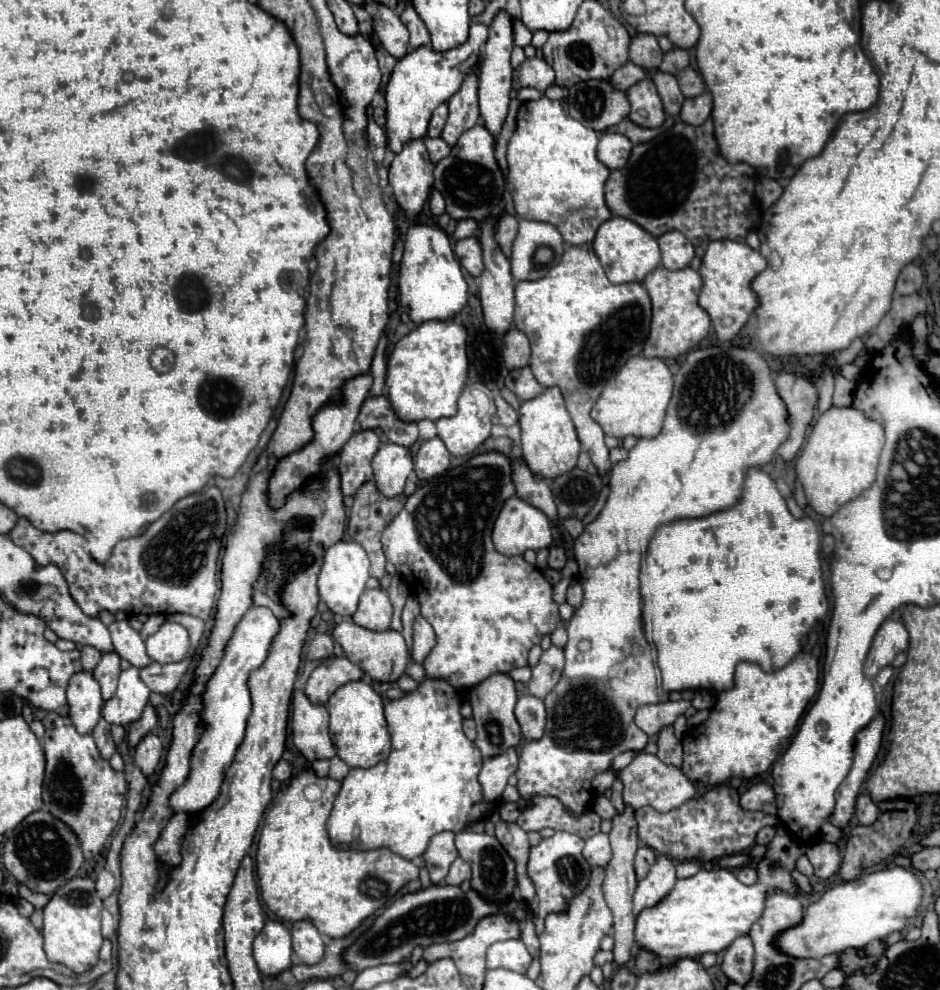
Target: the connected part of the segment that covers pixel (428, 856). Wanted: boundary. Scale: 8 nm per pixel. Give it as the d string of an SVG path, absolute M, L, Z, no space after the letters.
M438 833L436 837L432 837L432 841L424 853L424 861L430 871L432 883L444 881L444 877L448 875L448 869L456 857L458 857L458 851L454 847L454 833Z

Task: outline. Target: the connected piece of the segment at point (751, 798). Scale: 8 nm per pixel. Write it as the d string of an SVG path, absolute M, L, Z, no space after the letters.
M768 783L752 785L746 793L742 793L740 805L742 805L742 809L748 809L748 811L762 811L762 813L768 813L774 817L778 815L776 795Z

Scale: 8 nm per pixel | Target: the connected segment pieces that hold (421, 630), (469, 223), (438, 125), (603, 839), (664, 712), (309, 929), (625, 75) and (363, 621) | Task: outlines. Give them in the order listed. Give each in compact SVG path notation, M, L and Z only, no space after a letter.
M424 617L414 619L414 647L412 647L412 659L416 663L422 663L424 657L432 651L436 645L436 635L432 625Z
M460 219L458 225L456 225L456 231L454 231L454 239L464 239L464 237L472 237L478 229L478 223L476 219Z
M442 103L432 113L432 119L430 119L430 125L428 125L428 137L440 137L444 123L446 123L446 117L448 117L448 107L446 107L446 103Z
M598 833L594 837L590 837L584 845L584 859L594 867L600 865L604 867L610 859L612 859L612 849L608 843L608 835L606 833Z
M666 701L666 703L654 703L654 705L642 705L636 711L636 725L646 735L656 735L664 727L672 725L678 715L682 715L690 707L690 701Z
M296 921L290 927L292 931L292 949L302 963L314 965L324 955L324 941L318 929L310 921Z
M628 61L626 65L622 65L620 69L616 69L616 73L612 73L610 77L610 83L612 87L620 89L620 91L626 91L630 89L636 81L642 81L646 77L646 71L638 65L634 65L632 61Z
M366 589L360 597L358 611L352 615L352 621L360 627L372 631L386 631L392 619L392 605L384 589Z

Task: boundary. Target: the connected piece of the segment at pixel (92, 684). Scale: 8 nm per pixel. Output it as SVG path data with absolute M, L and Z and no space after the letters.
M76 671L68 683L70 719L78 733L92 733L100 719L102 689L90 671Z

